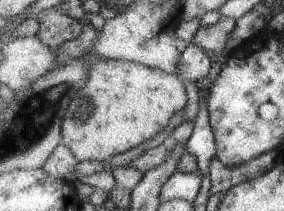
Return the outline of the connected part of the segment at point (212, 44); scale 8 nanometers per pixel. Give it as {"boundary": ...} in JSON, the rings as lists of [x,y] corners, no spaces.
{"boundary":[[[224,16],[222,21],[214,25],[198,28],[191,42],[206,49],[206,53],[209,53],[214,61],[224,63],[228,59],[228,56],[224,55],[228,47],[228,39],[234,35],[236,25],[237,19]]]}

